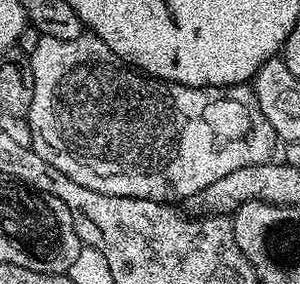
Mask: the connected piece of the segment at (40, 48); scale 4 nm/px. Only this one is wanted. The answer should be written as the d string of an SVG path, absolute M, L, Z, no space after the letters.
M81 36L74 40L41 37L40 43L30 57L34 72L34 100L28 109L26 125L30 129L36 130L36 135L30 139L31 145L43 158L50 160L50 164L54 164L54 168L58 168L58 172L66 172L66 176L70 176L70 180L74 180L74 184L82 184L82 188L127 198L153 198L156 202L176 200L172 198L188 200L193 194L200 193L202 188L214 184L214 180L219 180L221 176L235 172L237 168L273 161L275 154L272 153L276 150L278 133L259 110L256 97L247 85L183 86L181 82L167 82L129 66L99 36Z

